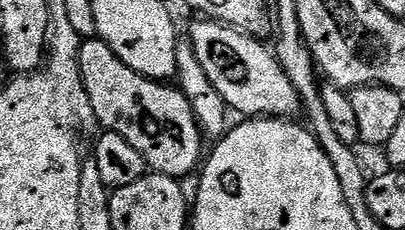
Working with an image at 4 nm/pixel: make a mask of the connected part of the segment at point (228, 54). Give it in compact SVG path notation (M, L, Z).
M199 19L191 29L189 42L196 57L208 75L217 95L227 104L228 110L235 109L247 119L278 117L291 119L300 112L299 96L289 83L289 75L281 67L278 57L267 49L250 32L223 25L220 21Z

